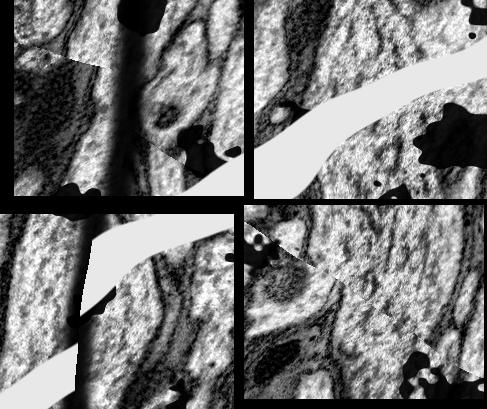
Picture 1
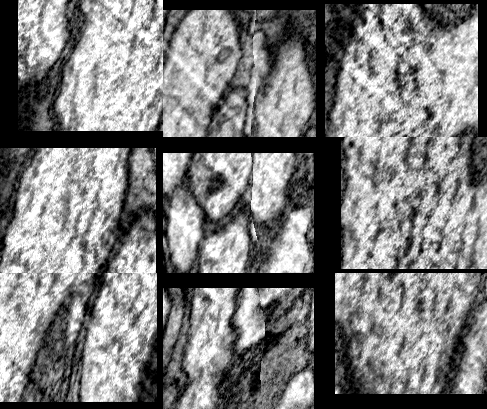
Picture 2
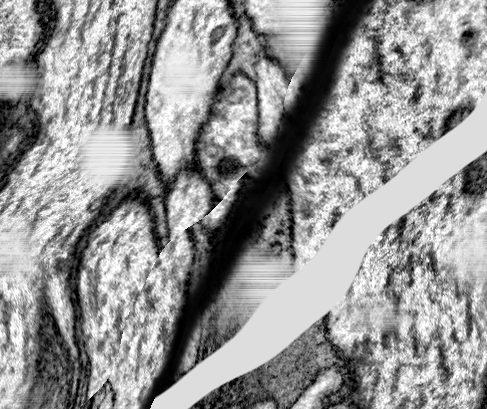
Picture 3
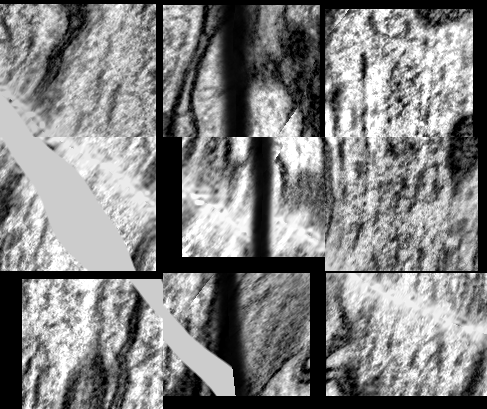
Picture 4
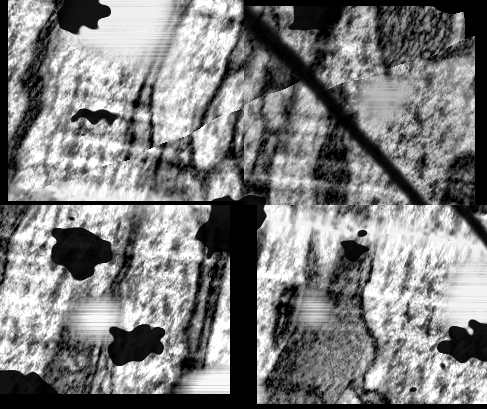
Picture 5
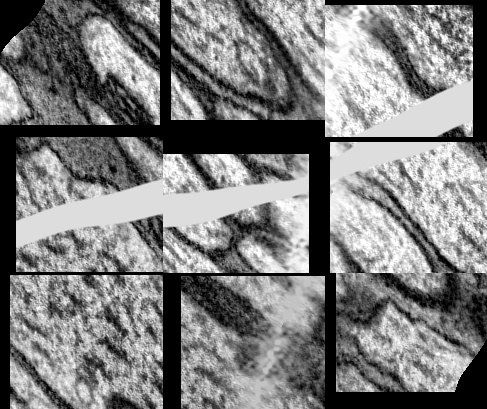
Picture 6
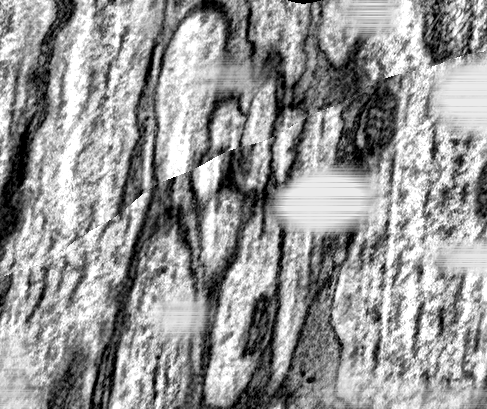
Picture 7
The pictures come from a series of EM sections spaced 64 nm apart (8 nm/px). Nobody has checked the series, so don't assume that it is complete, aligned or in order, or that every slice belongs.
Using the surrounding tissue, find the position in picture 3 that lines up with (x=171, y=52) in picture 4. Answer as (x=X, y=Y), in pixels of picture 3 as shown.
(x=131, y=55)

